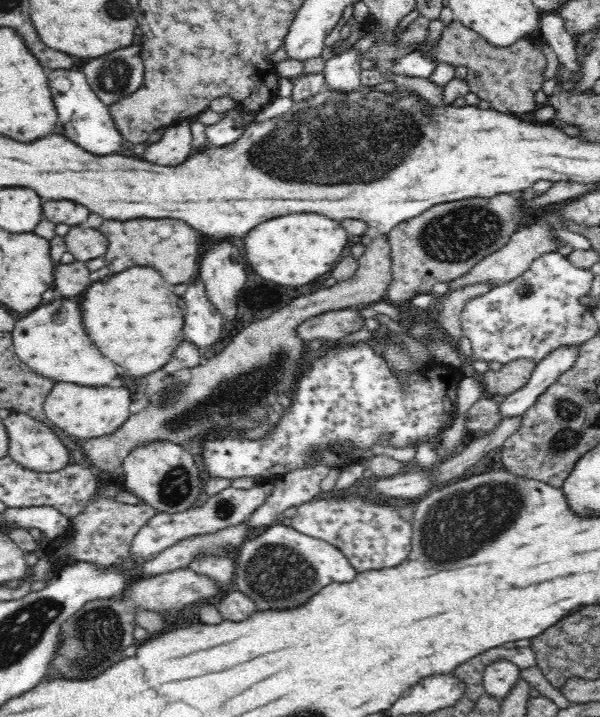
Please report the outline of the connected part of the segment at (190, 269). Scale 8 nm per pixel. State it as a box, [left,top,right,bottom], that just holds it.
[102,218,200,284]

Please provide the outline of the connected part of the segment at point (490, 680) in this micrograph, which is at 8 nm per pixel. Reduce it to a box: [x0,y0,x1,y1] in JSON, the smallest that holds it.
[483,660,521,701]

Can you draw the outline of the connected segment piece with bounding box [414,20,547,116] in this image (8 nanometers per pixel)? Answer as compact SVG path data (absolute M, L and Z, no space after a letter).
M453 20L448 27L444 25L441 39L436 47L431 49L427 39L414 52L424 54L434 59L437 64L452 64L455 68L466 69L466 78L470 92L474 92L480 100L490 102L490 108L498 112L523 116L535 111L534 94L542 88L542 74L547 67L546 56L536 44L535 38L521 39L510 46L498 48L484 41L480 34L464 27Z

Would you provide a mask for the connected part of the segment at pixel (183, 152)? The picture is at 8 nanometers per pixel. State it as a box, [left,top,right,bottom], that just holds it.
[144,120,193,166]

